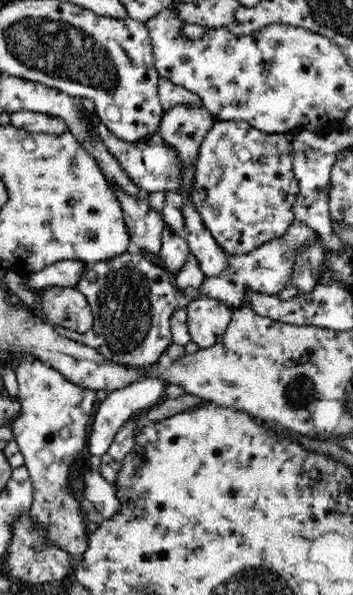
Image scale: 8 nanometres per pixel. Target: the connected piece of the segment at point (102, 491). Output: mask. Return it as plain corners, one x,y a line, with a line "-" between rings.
82,471
82,477
86,477
86,489
84,499
92,501
96,509
106,517
114,517
120,513
120,501
116,497
116,485
108,483
98,471

